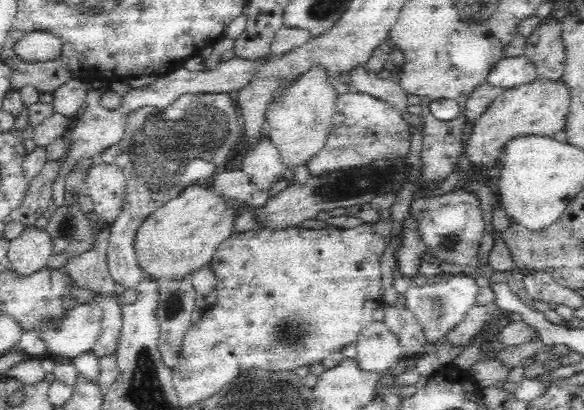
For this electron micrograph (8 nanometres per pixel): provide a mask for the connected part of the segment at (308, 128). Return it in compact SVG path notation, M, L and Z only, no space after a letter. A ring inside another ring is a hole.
M311 67L297 83L287 89L267 113L266 139L276 147L284 169L297 169L309 161L325 145L325 138L331 131L332 113L337 94L335 88L327 85L326 75L320 67Z

